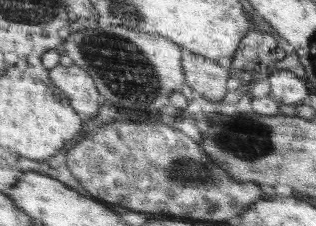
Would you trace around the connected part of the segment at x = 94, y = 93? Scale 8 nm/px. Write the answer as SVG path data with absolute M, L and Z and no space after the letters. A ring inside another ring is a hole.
M61 64L49 70L51 80L58 85L70 104L89 120L92 120L103 103L94 80L77 65L65 67Z

